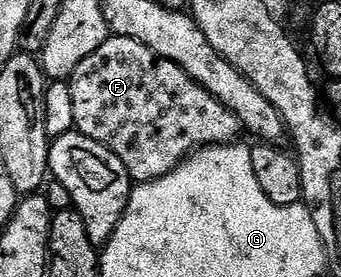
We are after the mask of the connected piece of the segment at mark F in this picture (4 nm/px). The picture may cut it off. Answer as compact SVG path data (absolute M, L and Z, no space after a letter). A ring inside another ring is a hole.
M108 36L105 43L101 43L101 47L97 47L97 51L93 51L93 55L86 57L80 65L75 68L75 72L69 78L69 84L72 91L73 99L73 119L75 120L74 128L78 132L83 133L89 139L93 139L97 143L101 143L109 151L113 151L113 155L117 155L117 159L121 159L121 163L125 163L125 171L131 177L132 182L142 183L145 181L155 181L159 177L163 177L169 171L173 171L186 157L191 156L197 149L206 149L209 145L229 145L236 140L235 137L241 133L241 126L237 115L233 115L233 111L229 111L218 99L209 91L205 91L203 85L198 85L196 81L188 75L181 67L177 67L177 63L166 61L164 57L158 57L149 47L145 47L145 43L137 43L137 39L125 39L124 37Z

